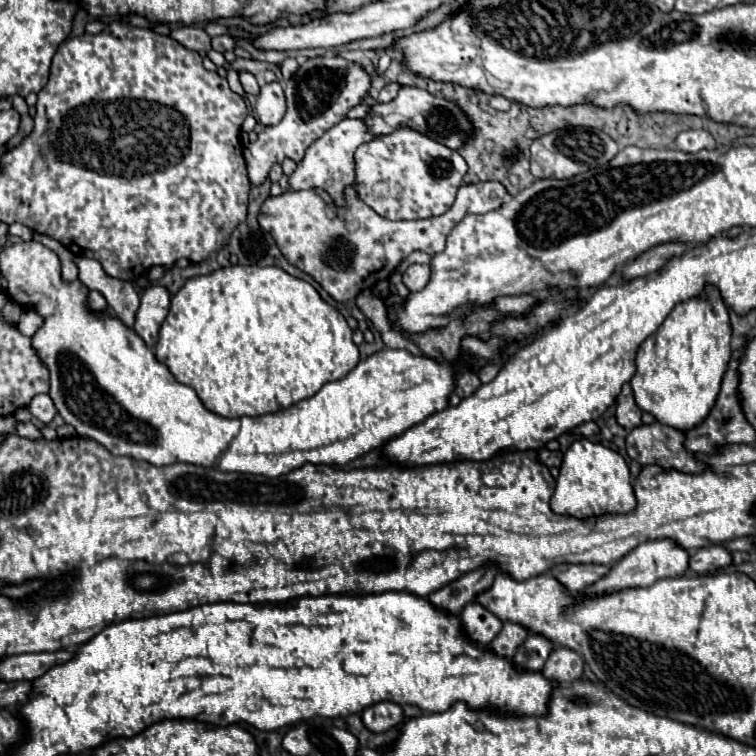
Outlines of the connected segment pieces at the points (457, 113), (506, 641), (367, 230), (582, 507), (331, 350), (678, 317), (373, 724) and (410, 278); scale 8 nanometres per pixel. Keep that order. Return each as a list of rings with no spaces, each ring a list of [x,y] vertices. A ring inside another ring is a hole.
[[[402,86],[398,96],[392,102],[376,104],[372,114],[366,116],[366,122],[374,134],[390,134],[390,132],[406,126],[406,128],[418,130],[420,134],[424,134],[424,136],[428,136],[428,138],[452,148],[452,150],[460,150],[470,138],[474,138],[474,124],[470,122],[470,116],[456,102],[450,102],[446,98],[438,98],[438,96],[430,94],[428,90],[422,90],[416,86]],[[388,114],[396,114],[396,118],[398,118],[396,128],[386,122]]]
[[[506,622],[504,628],[500,630],[500,634],[486,648],[494,650],[500,656],[514,658],[514,650],[518,650],[518,646],[526,640],[526,636],[528,636],[526,628],[522,628],[518,624],[512,624],[512,622]]]
[[[476,182],[462,184],[456,194],[456,202],[442,216],[426,220],[388,220],[378,216],[366,206],[354,186],[346,186],[346,206],[328,208],[326,200],[314,190],[284,192],[278,198],[268,198],[258,214],[258,224],[264,232],[272,234],[284,258],[298,270],[312,276],[336,302],[350,302],[360,290],[372,288],[376,282],[388,280],[400,262],[414,250],[422,250],[430,256],[438,254],[446,246],[450,230],[466,214],[486,214],[498,210],[504,204],[506,188],[500,182]]]
[[[576,440],[564,454],[560,476],[556,480],[556,492],[550,500],[550,508],[562,516],[574,516],[588,520],[604,514],[628,514],[636,506],[634,486],[626,460],[602,444],[590,440]]]
[[[230,266],[230,268],[220,268],[208,276],[196,276],[196,278],[190,278],[182,288],[180,292],[172,298],[172,304],[170,304],[170,312],[166,316],[166,320],[162,322],[162,328],[160,328],[160,334],[158,334],[158,342],[156,342],[156,348],[154,348],[154,354],[156,354],[156,360],[166,364],[168,370],[172,372],[172,376],[180,382],[180,384],[186,384],[190,388],[196,390],[198,398],[202,400],[202,404],[218,414],[218,416],[224,416],[224,418],[242,418],[242,416],[262,416],[262,414],[272,414],[272,412],[278,412],[278,410],[284,410],[284,408],[290,408],[294,406],[296,402],[300,400],[306,400],[306,398],[312,398],[326,382],[334,382],[334,380],[342,380],[360,360],[360,354],[358,354],[358,348],[356,344],[352,342],[352,330],[350,326],[346,324],[344,316],[332,308],[330,304],[326,304],[320,294],[316,292],[316,288],[312,284],[308,284],[306,280],[300,280],[300,278],[294,278],[290,274],[286,274],[282,268],[276,268],[276,266],[266,266],[266,268],[260,268],[260,266]]]
[[[706,286],[704,294],[678,304],[660,328],[644,340],[636,354],[636,374],[630,380],[636,404],[650,412],[658,422],[676,430],[698,426],[722,384],[722,376],[732,356],[730,318],[716,288]]]
[[[378,702],[374,706],[368,706],[366,714],[362,712],[362,720],[372,732],[384,732],[398,726],[404,720],[404,712],[396,702]]]
[[[412,264],[412,266],[408,266],[404,270],[404,274],[402,274],[402,282],[412,292],[422,290],[430,282],[430,266],[424,266],[424,264]]]

